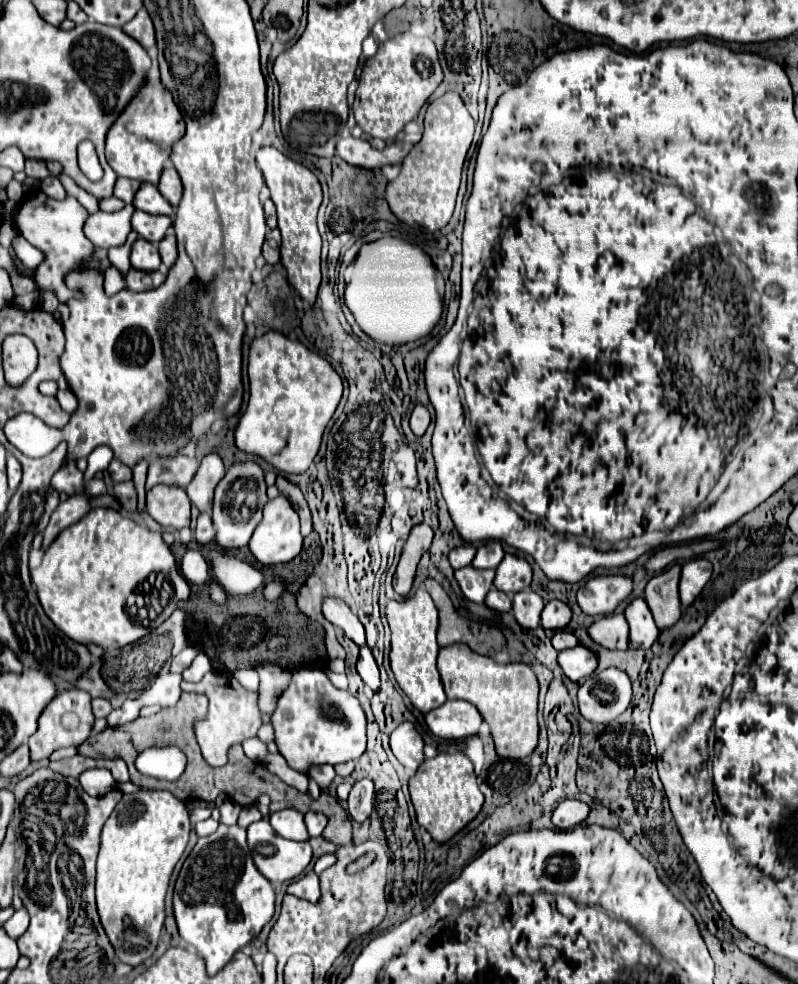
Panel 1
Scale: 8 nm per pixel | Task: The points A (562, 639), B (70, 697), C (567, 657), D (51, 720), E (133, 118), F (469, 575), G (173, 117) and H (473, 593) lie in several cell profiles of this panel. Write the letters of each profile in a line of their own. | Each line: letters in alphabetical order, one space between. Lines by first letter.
A
B D
C
E G
F H

